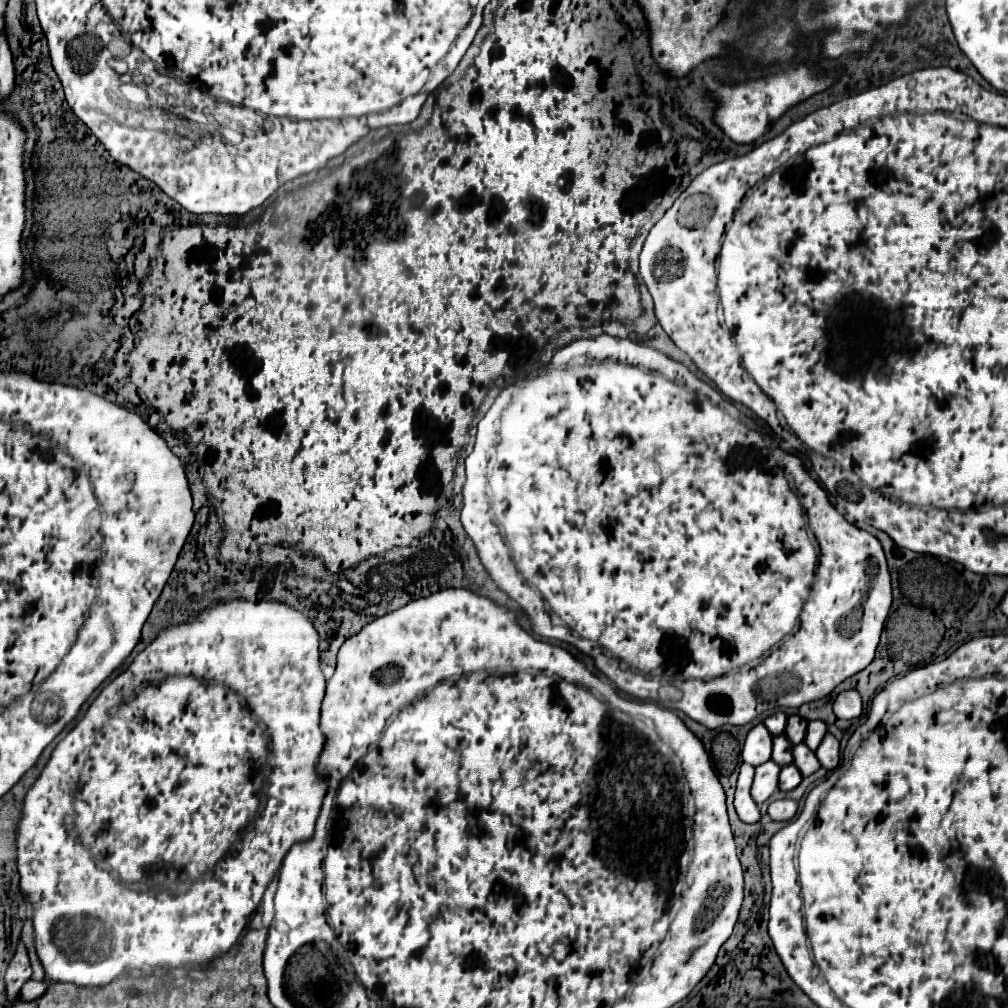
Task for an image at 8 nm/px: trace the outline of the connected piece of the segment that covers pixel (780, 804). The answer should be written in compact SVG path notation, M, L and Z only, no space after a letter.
M778 799L768 805L768 815L772 821L788 821L794 817L798 803L792 799Z

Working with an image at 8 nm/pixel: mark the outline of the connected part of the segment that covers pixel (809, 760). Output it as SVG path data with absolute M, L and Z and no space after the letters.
M804 743L794 745L792 753L794 753L794 765L800 769L800 773L802 773L804 777L808 777L808 775L812 775L816 769L820 769L818 759L816 759L814 751L808 749L808 745L804 745Z

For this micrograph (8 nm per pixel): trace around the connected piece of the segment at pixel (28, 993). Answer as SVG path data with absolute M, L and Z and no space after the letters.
M28 981L22 991L20 991L20 999L24 1001L30 1001L34 997L40 997L40 993L46 991L46 983L36 983L36 981Z

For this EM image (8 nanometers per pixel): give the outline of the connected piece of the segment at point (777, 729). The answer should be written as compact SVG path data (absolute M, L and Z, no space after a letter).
M778 711L778 713L770 715L770 717L766 717L766 719L764 719L764 725L766 725L766 729L768 729L772 735L780 735L780 733L784 733L784 729L786 729L786 715L784 715L782 711Z

